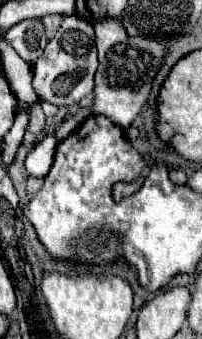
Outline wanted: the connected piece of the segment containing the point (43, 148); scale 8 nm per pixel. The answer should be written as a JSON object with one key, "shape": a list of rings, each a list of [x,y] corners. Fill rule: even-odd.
{"shape":[[[51,134],[39,141],[33,150],[29,152],[25,166],[29,176],[45,176],[53,164],[53,156],[55,156],[55,148],[57,148],[57,138]]]}

